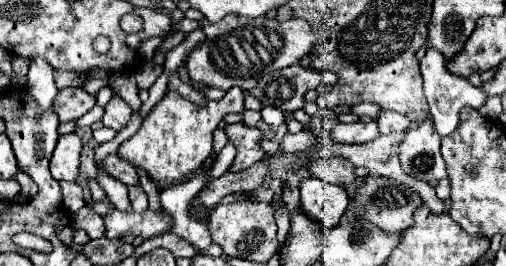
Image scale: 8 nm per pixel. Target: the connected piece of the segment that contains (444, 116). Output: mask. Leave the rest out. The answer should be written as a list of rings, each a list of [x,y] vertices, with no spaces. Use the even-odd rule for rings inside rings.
[[[431,46],[427,48],[425,58],[421,60],[421,74],[423,74],[423,80],[425,80],[425,96],[430,114],[433,116],[435,128],[441,136],[447,136],[451,130],[457,128],[459,110],[463,106],[473,106],[473,108],[479,110],[487,102],[487,94],[483,94],[479,86],[471,84],[467,78],[461,78],[461,76],[447,72],[443,56],[439,56],[439,52],[435,52]]]

